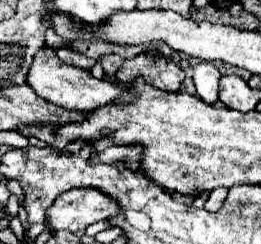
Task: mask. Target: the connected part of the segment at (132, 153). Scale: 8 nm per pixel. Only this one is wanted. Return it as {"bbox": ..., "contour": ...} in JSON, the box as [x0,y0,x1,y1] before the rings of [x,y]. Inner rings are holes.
{"bbox":[90,144,142,169],"contour":[[[140,144],[112,146],[90,158],[90,163],[112,164],[114,161],[124,161],[129,169],[140,169],[142,159],[142,146]]]}

